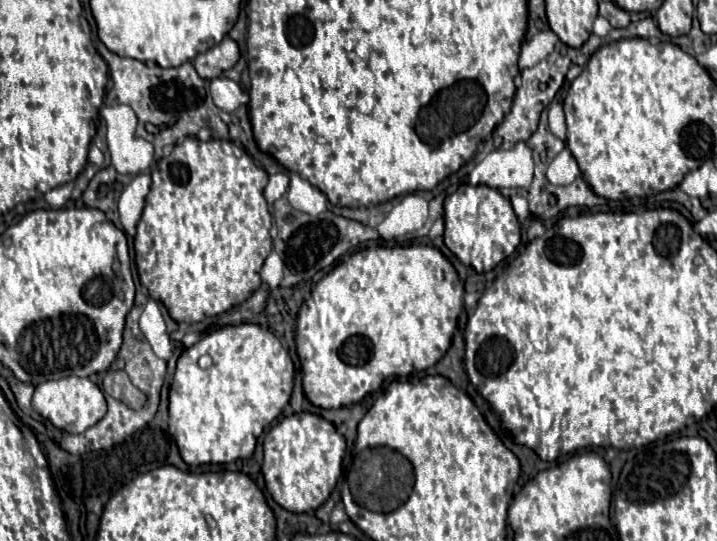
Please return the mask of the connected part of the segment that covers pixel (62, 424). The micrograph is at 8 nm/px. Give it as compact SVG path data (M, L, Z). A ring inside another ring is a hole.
M67 376L61 380L49 380L39 384L33 394L33 410L47 418L59 430L65 430L69 434L81 434L105 416L107 404L101 388L93 384L89 378Z

